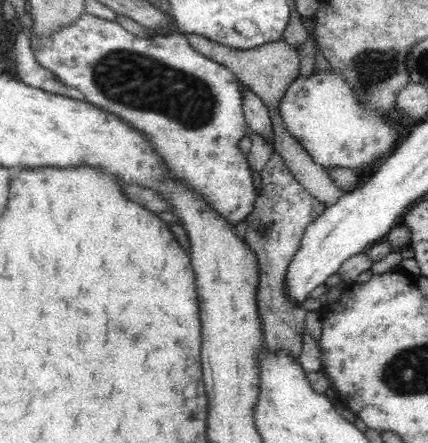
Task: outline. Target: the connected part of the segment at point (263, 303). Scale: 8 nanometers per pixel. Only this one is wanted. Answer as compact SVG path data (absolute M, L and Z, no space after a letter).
M273 153L267 167L261 171L261 195L254 202L255 209L251 208L249 215L251 225L245 233L245 247L256 259L258 281L254 297L257 298L257 311L261 316L263 333L269 346L288 344L299 358L303 349L302 335L307 310L286 301L282 293L282 279L290 260L297 253L306 227L317 215L321 215L324 204L292 175L280 153Z

